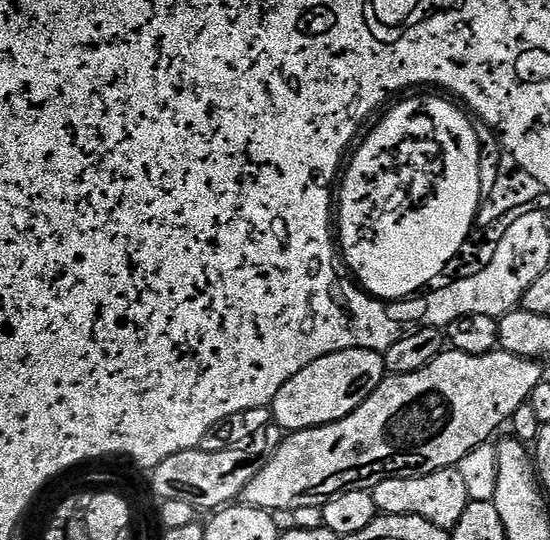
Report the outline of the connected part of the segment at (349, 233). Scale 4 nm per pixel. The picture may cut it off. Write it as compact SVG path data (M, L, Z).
M437 99L405 103L393 115L382 114L379 121L381 124L360 140L361 148L359 143L352 152L353 160L351 155L339 183L339 251L349 251L349 263L357 267L357 275L377 295L405 295L405 291L413 291L413 287L421 287L425 279L437 275L441 263L469 231L479 189L477 139L473 139L469 123L449 103L437 103Z

